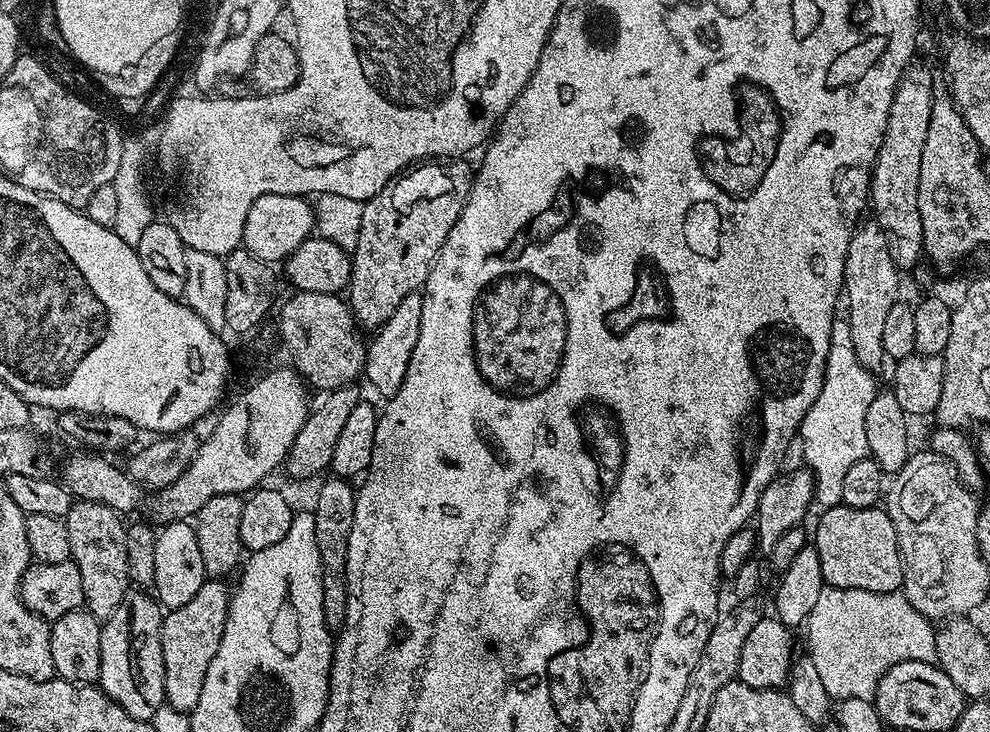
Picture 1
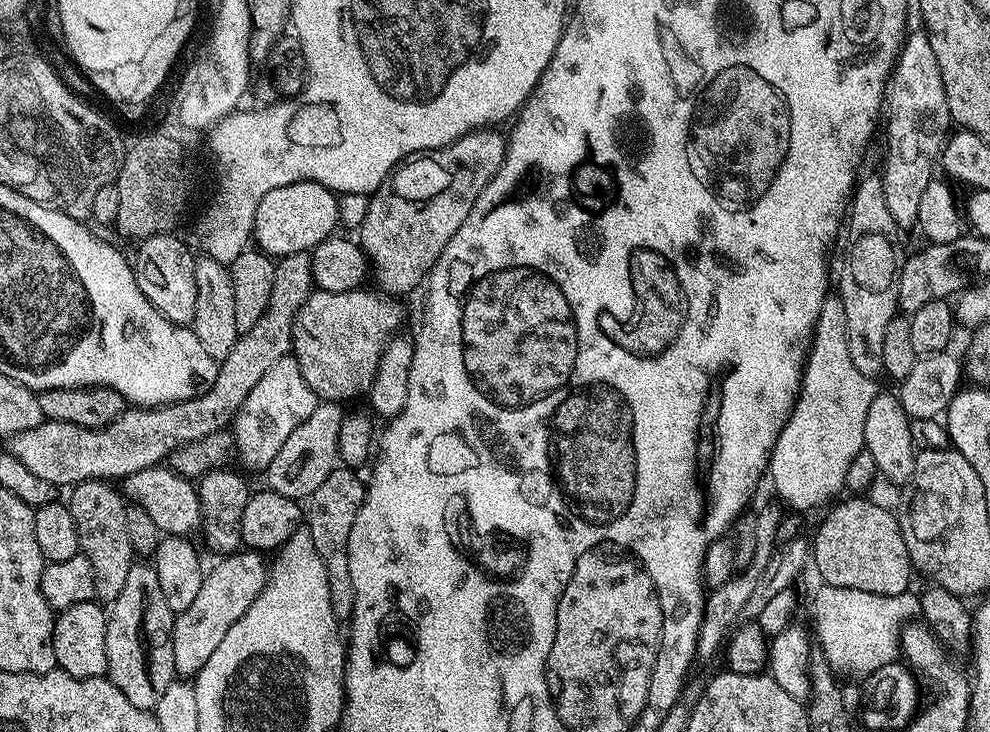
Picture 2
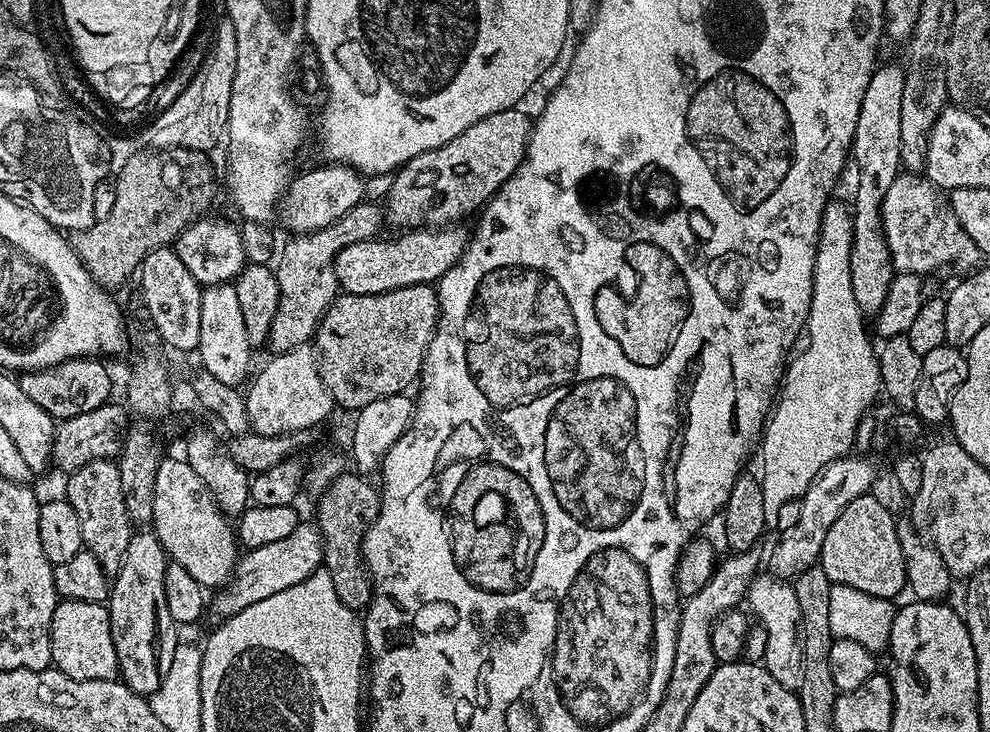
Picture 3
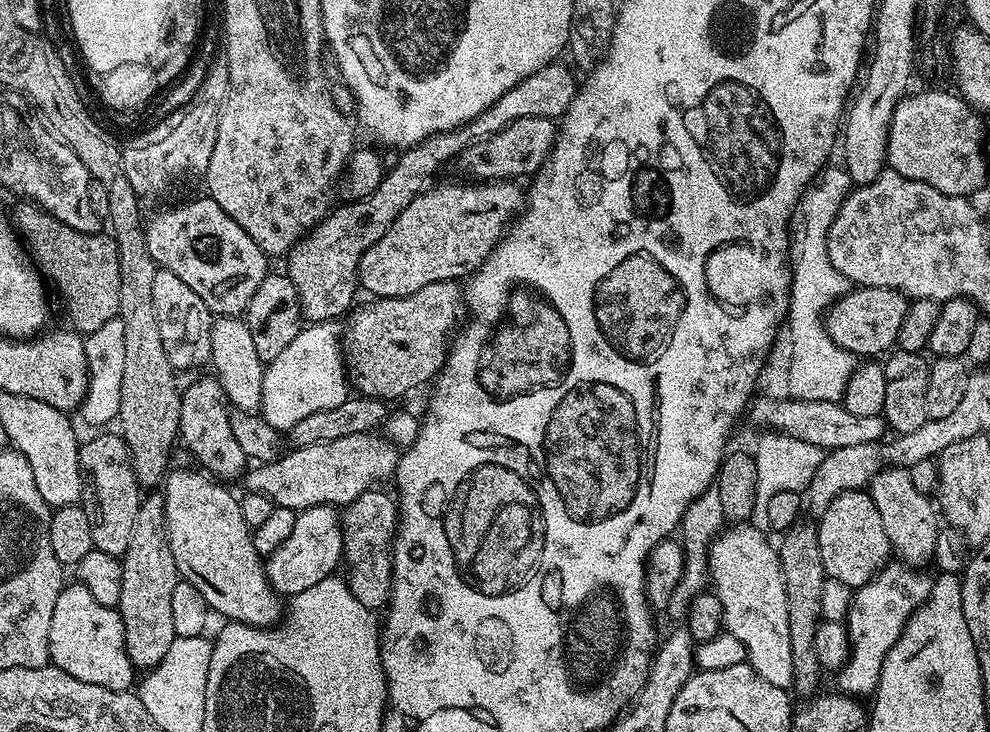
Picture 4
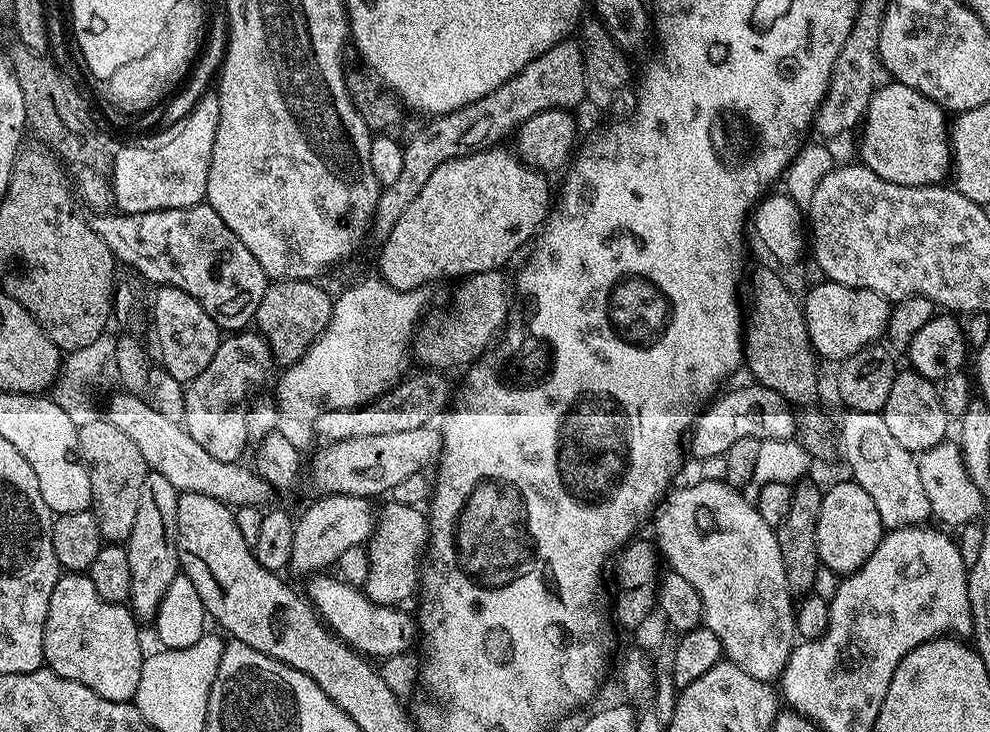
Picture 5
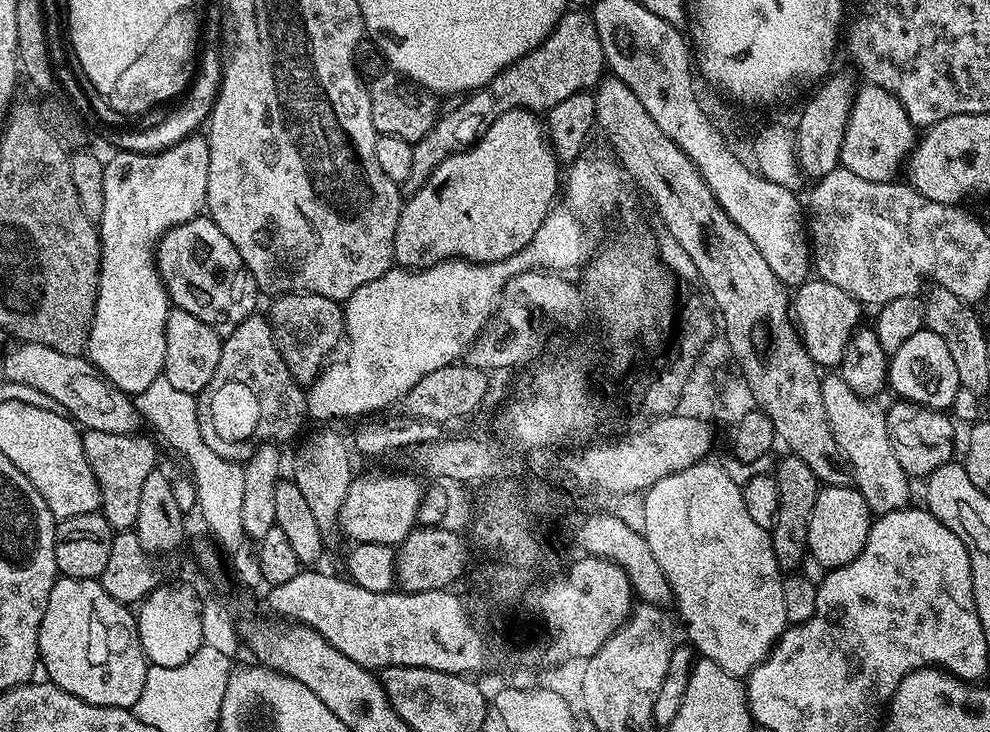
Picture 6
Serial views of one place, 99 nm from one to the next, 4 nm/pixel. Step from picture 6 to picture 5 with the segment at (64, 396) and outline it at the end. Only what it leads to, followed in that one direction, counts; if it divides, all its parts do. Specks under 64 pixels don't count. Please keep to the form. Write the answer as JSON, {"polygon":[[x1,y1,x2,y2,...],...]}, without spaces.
{"polygon":[[117,390,108,400,106,419,110,426,122,430,126,438,138,446,142,458,146,458,151,471,162,474,179,493,206,494,215,500,236,508,244,508,248,504,264,506,274,489,260,477,251,467,243,468,243,463,218,461,209,451,202,450,184,428,183,423,172,420,159,413,143,396,136,396,125,390]]}

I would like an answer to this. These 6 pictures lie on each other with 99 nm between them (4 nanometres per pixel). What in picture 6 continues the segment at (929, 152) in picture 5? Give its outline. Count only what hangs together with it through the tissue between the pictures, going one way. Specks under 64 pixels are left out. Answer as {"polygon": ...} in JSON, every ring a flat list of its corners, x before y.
{"polygon":[[865,83,852,101,852,113,842,138,839,167,845,168,869,182,886,183,901,175,906,161,916,146,918,129,910,122,902,102,886,90]]}

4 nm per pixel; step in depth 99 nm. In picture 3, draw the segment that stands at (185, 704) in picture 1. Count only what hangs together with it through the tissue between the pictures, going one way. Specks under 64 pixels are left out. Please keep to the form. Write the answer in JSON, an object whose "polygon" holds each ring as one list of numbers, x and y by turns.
{"polygon":[[302,522,286,538,279,542,270,542,266,546,247,549,237,559,232,578,211,597,210,608,227,618,238,614,246,606,254,606,254,602,262,602,262,598,270,598,270,594,279,594,290,586,298,586,310,574,321,571,324,562,324,539,315,523]]}

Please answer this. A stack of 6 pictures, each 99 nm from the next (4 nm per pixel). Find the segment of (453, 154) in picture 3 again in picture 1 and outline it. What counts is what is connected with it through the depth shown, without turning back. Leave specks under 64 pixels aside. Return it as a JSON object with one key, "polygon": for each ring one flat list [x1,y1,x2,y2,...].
{"polygon":[[452,158,444,163,417,163,391,180,381,192,363,201,362,226,358,230,356,247,350,252,352,277,348,279,346,289,346,303,361,329,375,330,383,326,386,318,394,314,398,302,402,302,406,294,420,292,428,281,432,264,446,242,446,234,454,230,454,222,458,222,458,214,462,214,462,206,466,206,466,198,472,188,474,172,464,162,463,159]]}

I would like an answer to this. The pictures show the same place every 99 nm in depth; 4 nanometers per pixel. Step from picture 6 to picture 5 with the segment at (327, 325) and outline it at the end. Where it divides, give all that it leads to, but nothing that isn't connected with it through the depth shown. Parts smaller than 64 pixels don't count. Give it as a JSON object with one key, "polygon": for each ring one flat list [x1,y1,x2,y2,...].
{"polygon":[[278,280,269,283,268,288,262,294,262,302,258,302,255,327,269,346,272,359,277,365,287,366,298,362,302,354,306,354,308,347,323,334,332,317,333,297,328,297,324,288,319,288,319,283,310,280]]}

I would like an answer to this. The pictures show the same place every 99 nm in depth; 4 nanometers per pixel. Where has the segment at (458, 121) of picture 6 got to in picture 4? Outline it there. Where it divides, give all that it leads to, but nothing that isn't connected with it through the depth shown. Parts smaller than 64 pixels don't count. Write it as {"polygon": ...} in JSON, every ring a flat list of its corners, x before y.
{"polygon":[[547,64,542,70,530,74,530,78,522,78,518,86,506,90,506,94,502,94,494,106,482,110,482,114,478,114,478,118,469,124,449,132,439,132,418,142,413,148,403,149,397,155,400,157,396,165,393,168,391,165,385,171,382,182,378,182,373,192,353,199,348,202,352,204,342,208,335,207,320,223,315,224,311,232,288,251,286,257,286,275,290,282,294,282,294,290,298,290,301,317,313,324,321,324,323,320,336,322,341,319,340,315,343,317,353,307,352,299,358,293,356,271,362,254,366,254,366,250,370,250,370,246,374,246,374,242,378,242,378,238,382,238,382,234,394,226,398,214,402,214,402,210,406,210,406,206,410,206,410,202,414,202,414,198,425,191,429,183,428,176,434,175,447,160,448,163,455,161,460,152,466,150,466,146,490,134,498,134,498,130,506,130,506,126,510,126,510,122,518,122,518,118,556,120,563,117,578,91,577,73,565,64]]}

